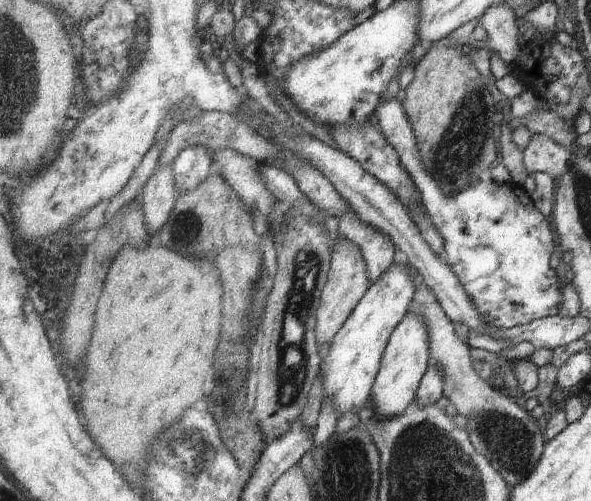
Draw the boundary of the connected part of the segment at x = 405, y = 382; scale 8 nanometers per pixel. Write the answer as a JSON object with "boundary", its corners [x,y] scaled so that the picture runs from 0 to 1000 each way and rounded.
{"boundary":[[[692,625],[672,651],[660,677],[643,743],[631,770],[629,808],[643,832],[680,828],[706,796],[707,776],[719,758],[728,733],[728,657],[717,637],[704,625]]]}

